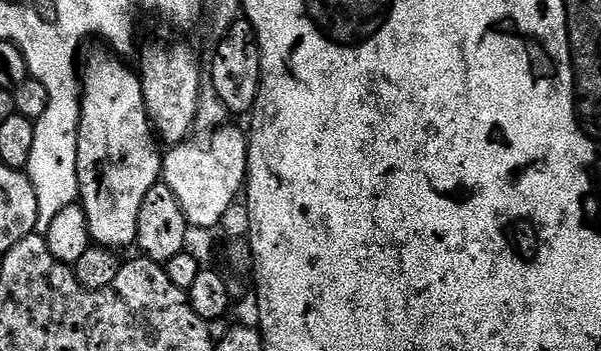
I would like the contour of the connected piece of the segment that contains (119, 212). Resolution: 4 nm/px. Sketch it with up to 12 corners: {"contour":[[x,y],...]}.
{"contour":[[102,48],[80,68],[78,195],[89,239],[138,239],[163,153],[141,75]]}

